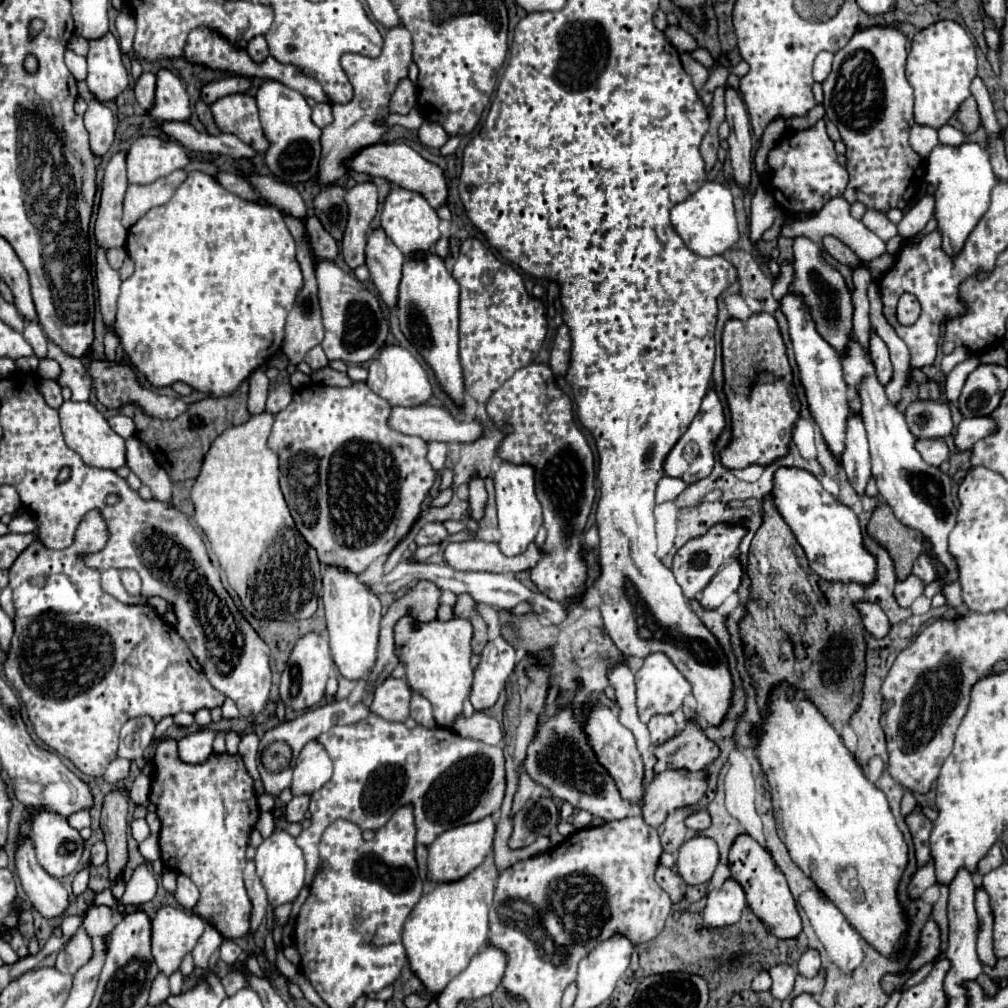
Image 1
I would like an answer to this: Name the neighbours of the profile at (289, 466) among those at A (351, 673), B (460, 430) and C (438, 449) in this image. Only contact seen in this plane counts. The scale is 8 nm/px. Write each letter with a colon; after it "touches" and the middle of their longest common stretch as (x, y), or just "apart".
A: touches (339, 569)
B: touches (403, 432)
C: touches (429, 461)

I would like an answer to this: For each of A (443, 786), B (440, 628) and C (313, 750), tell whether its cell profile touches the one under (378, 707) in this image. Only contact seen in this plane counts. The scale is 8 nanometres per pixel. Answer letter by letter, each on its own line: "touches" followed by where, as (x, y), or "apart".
A: touches (386, 719)
B: touches (407, 685)
C: apart

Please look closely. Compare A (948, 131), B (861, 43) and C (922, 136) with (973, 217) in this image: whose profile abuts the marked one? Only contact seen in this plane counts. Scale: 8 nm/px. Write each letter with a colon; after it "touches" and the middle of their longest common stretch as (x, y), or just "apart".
A: touches (952, 144)
B: touches (925, 169)
C: touches (932, 149)

